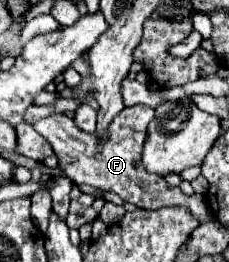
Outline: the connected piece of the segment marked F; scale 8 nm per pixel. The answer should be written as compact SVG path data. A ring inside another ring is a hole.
M134 106L134 108L124 108L120 114L116 114L116 118L110 122L108 126L108 140L104 144L100 142L100 136L94 132L84 132L80 130L66 114L54 114L48 116L44 120L38 120L34 124L34 128L50 142L50 146L54 148L54 154L60 160L60 168L64 170L64 174L74 182L74 184L88 184L100 190L110 190L114 194L118 194L124 202L130 202L138 208L148 208L148 210L158 210L158 208L166 208L166 206L188 206L190 212L200 220L200 222L208 222L208 218L212 218L212 210L208 210L208 199L200 194L194 196L186 196L180 192L180 188L170 186L162 176L158 174L150 174L144 170L142 166L142 152L144 140L147 137L148 122L154 118L154 110L148 106Z

